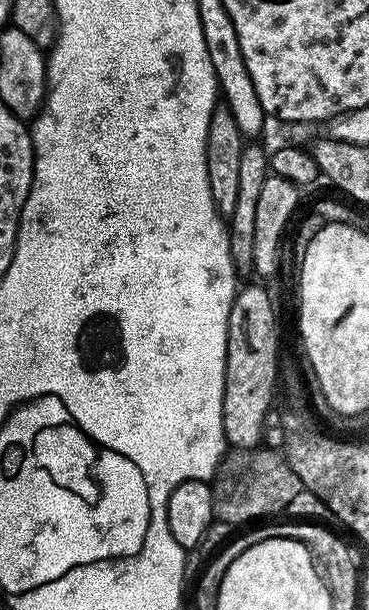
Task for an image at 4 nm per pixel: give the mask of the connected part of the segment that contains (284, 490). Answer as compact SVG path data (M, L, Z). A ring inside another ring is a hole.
M233 448L221 459L212 479L213 512L216 521L227 522L237 528L240 522L253 524L256 518L269 520L281 516L285 509L303 494L299 476L280 453L262 448Z

